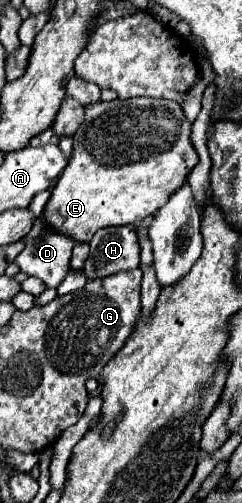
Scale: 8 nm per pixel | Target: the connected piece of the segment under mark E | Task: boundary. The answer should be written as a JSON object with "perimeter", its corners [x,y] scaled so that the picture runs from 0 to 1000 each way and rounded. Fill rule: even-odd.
{"perimeter":[[[541,195],[384,207],[384,215],[351,215],[351,243],[318,266],[302,266],[293,318],[219,374],[178,429],[202,449],[252,465],[285,465],[318,481],[368,481],[384,465],[434,449],[558,449],[690,406],[698,390],[773,362],[814,322],[822,310],[789,282],[789,243],[764,235],[748,207],[682,195]]]}

